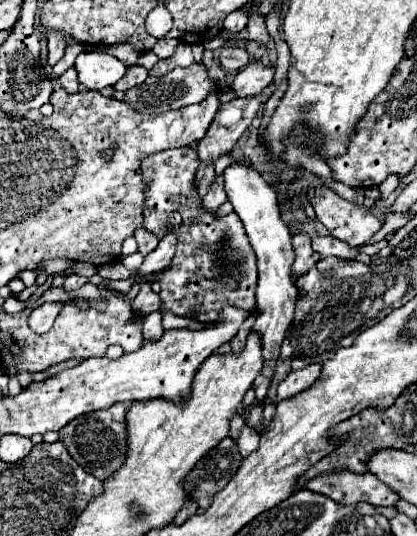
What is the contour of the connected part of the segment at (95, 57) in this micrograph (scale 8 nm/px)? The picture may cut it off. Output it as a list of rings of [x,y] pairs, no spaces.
[[[82,51],[74,63],[78,79],[86,89],[102,91],[104,87],[114,85],[124,73],[126,65],[116,57],[102,51]]]

